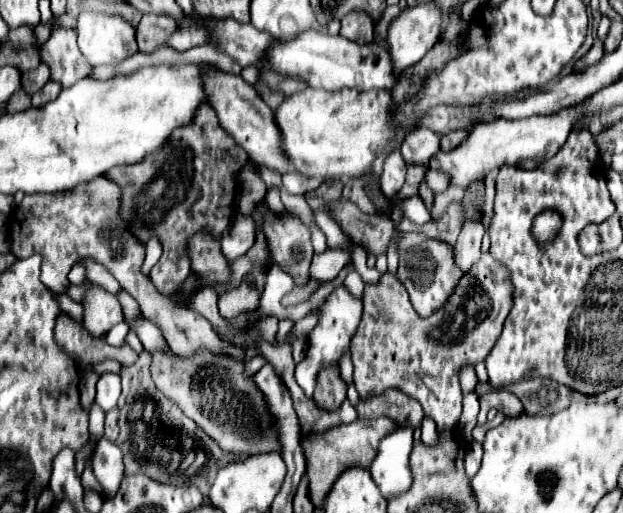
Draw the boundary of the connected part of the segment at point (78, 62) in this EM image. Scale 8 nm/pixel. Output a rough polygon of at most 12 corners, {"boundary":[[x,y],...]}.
{"boundary":[[56,28],[42,44],[50,80],[72,86],[92,66],[80,54],[76,30]]}

